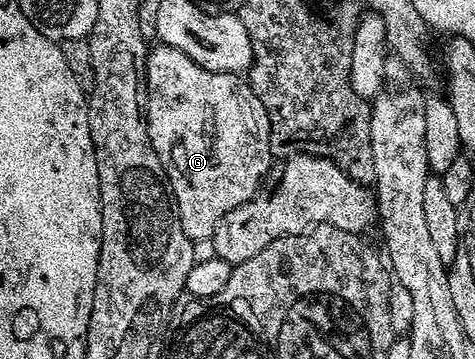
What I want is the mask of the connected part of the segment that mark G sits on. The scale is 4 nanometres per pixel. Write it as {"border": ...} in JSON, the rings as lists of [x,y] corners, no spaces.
{"border":[[[157,44],[145,56],[143,113],[149,139],[165,169],[183,232],[194,240],[212,239],[219,220],[223,220],[231,208],[239,208],[239,204],[255,197],[270,177],[269,165],[275,151],[269,142],[267,108],[263,108],[259,96],[255,96],[241,74],[208,70],[195,64],[191,56],[179,52],[179,48]]]}

